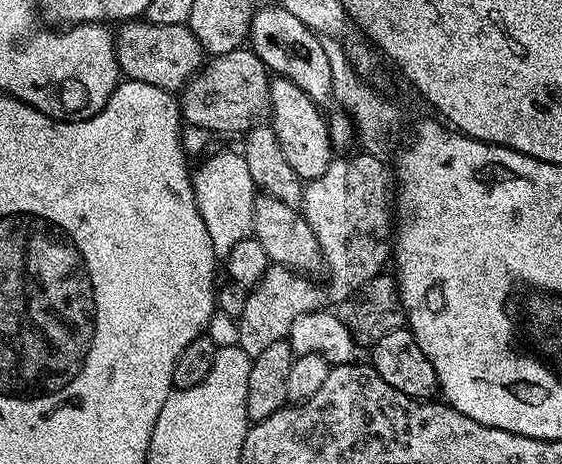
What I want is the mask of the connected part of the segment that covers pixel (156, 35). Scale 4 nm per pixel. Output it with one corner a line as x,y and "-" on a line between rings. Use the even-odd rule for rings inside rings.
126,21
117,28
114,50
118,53
118,66
126,79
144,81
171,93
181,92
186,82
204,66
204,52
187,24
162,25
147,21

